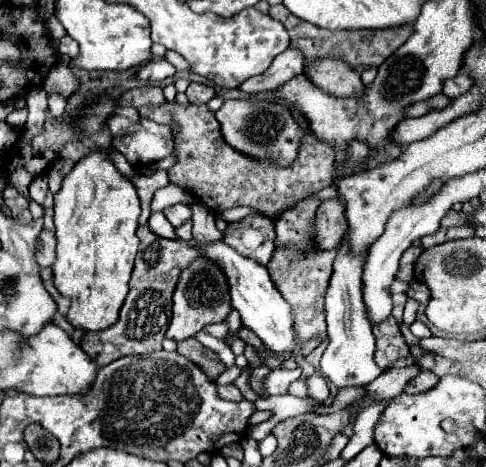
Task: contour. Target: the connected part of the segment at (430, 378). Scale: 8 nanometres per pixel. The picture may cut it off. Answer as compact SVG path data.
M421 369L419 375L407 383L405 393L411 393L411 395L415 395L415 393L423 393L423 391L435 387L437 381L439 381L439 377L437 377L433 371L425 371L425 369Z

